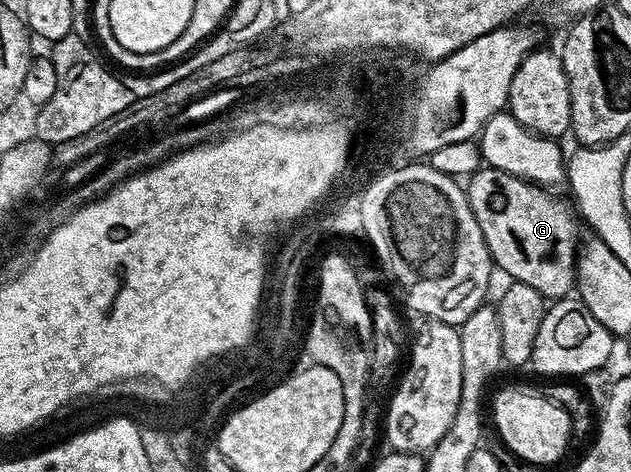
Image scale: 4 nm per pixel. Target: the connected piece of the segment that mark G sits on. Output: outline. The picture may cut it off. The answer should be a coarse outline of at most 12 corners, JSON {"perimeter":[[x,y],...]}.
{"perimeter":[[487,167],[467,178],[499,272],[546,299],[573,292],[577,210]]}

